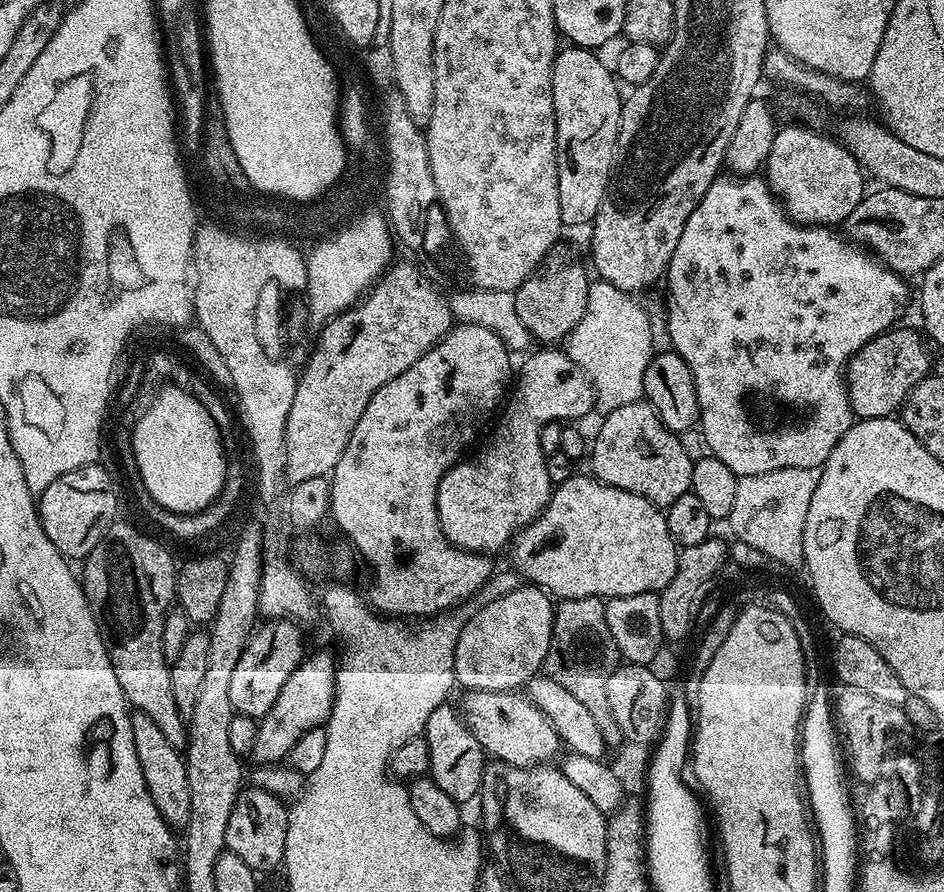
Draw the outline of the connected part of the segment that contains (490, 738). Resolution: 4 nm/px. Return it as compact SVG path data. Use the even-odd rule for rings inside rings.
M478 690L465 691L458 703L458 711L464 718L464 725L478 738L485 753L493 761L502 764L514 764L519 768L535 768L547 765L556 755L562 752L562 741L559 734L550 726L550 718L528 700L527 695L519 691L491 692Z

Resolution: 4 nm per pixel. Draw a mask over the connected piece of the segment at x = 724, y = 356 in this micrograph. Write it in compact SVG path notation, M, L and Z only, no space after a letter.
M727 174L717 176L716 181L710 186L710 190L706 190L702 202L698 202L698 206L694 206L690 218L686 218L686 226L682 230L682 238L678 238L678 246L674 246L674 258L670 258L668 263L668 271L666 273L666 281L668 280L668 340L672 343L669 345L671 351L678 353L690 366L690 374L694 378L694 390L698 394L698 406L700 407L698 432L704 435L704 440L708 443L707 451L711 455L718 457L722 462L726 462L726 466L730 466L730 470L734 470L736 477L749 476L750 474L766 474L766 470L782 470L783 468L820 468L828 461L834 446L838 446L838 442L846 434L846 430L852 427L854 423L850 398L848 397L846 370L840 367L840 356L832 356L832 344L784 344L784 340L752 340L752 348L748 348L748 340L740 340L740 328L720 328L720 320L852 320L852 328L820 328L820 332L824 332L824 336L869 336L873 340L876 336L881 336L882 333L889 331L899 321L896 319L899 318L900 311L908 304L909 281L905 277L898 275L898 273L890 271L886 265L881 264L875 256L865 251L861 245L845 238L839 231L833 230L828 226L798 224L796 221L791 220L787 212L784 211L784 205L776 199L776 196L772 193L772 187L768 185L767 179L763 175L728 175L732 176L727 176Z

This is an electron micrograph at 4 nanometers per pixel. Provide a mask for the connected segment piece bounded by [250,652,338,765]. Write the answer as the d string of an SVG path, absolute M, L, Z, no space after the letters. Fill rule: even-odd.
M316 652L311 656L312 653L301 660L300 665L294 670L294 674L290 674L290 678L286 678L286 686L282 686L282 690L278 694L278 702L274 702L274 706L270 706L268 713L260 717L258 721L260 729L250 749L251 759L256 759L257 765L281 763L290 754L294 742L298 742L298 738L302 738L302 734L306 734L306 730L321 727L327 721L328 715L332 713L332 703L336 697L337 657L331 656L328 652Z

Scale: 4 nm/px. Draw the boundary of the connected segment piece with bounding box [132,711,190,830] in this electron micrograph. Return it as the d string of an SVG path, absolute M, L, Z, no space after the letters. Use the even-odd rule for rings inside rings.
M132 712L132 733L134 734L134 754L138 754L138 766L142 766L142 778L146 778L146 790L158 808L158 814L173 829L183 829L190 818L190 778L186 778L186 766L181 749L170 746L162 730L154 726L146 714Z

